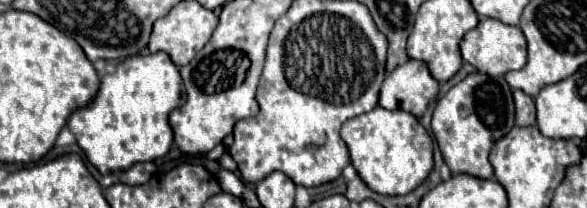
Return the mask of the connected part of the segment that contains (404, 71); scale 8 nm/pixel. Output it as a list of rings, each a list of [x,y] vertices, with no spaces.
[[[406,61],[396,67],[380,89],[378,105],[384,109],[408,111],[422,117],[428,103],[438,95],[438,81],[430,75],[424,61]]]

